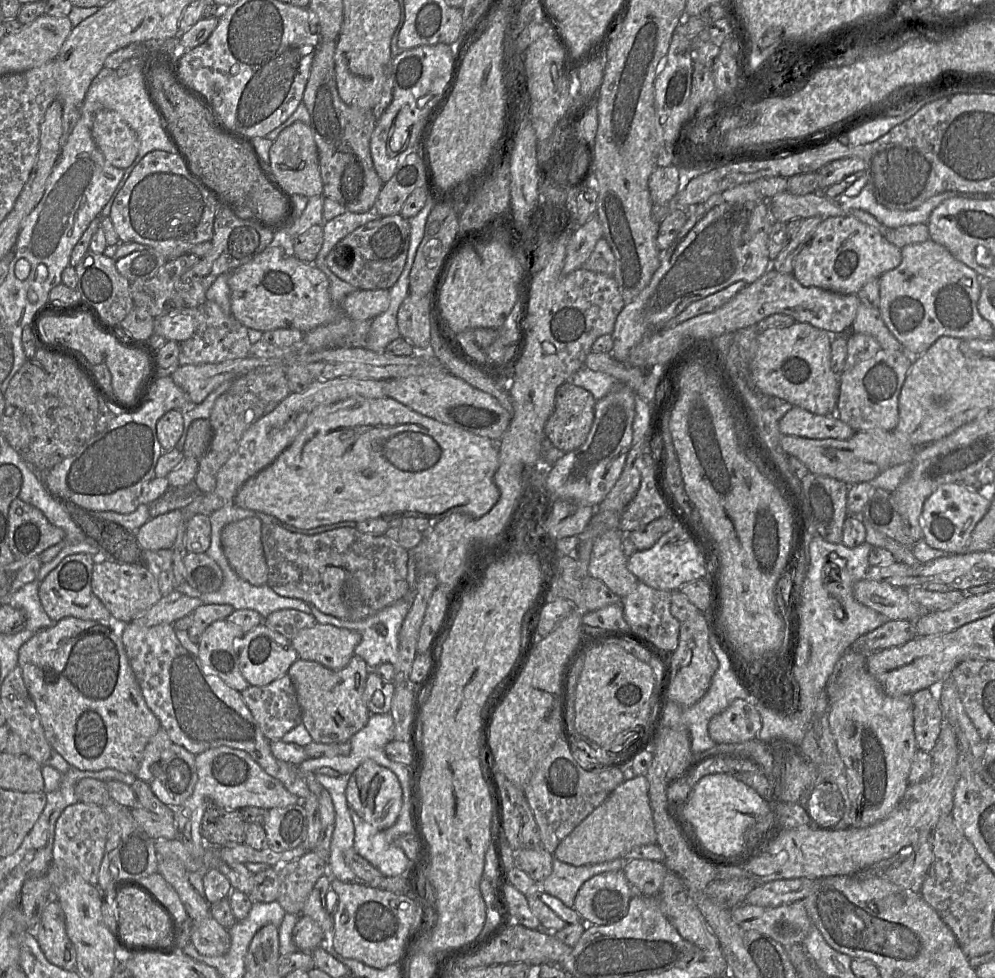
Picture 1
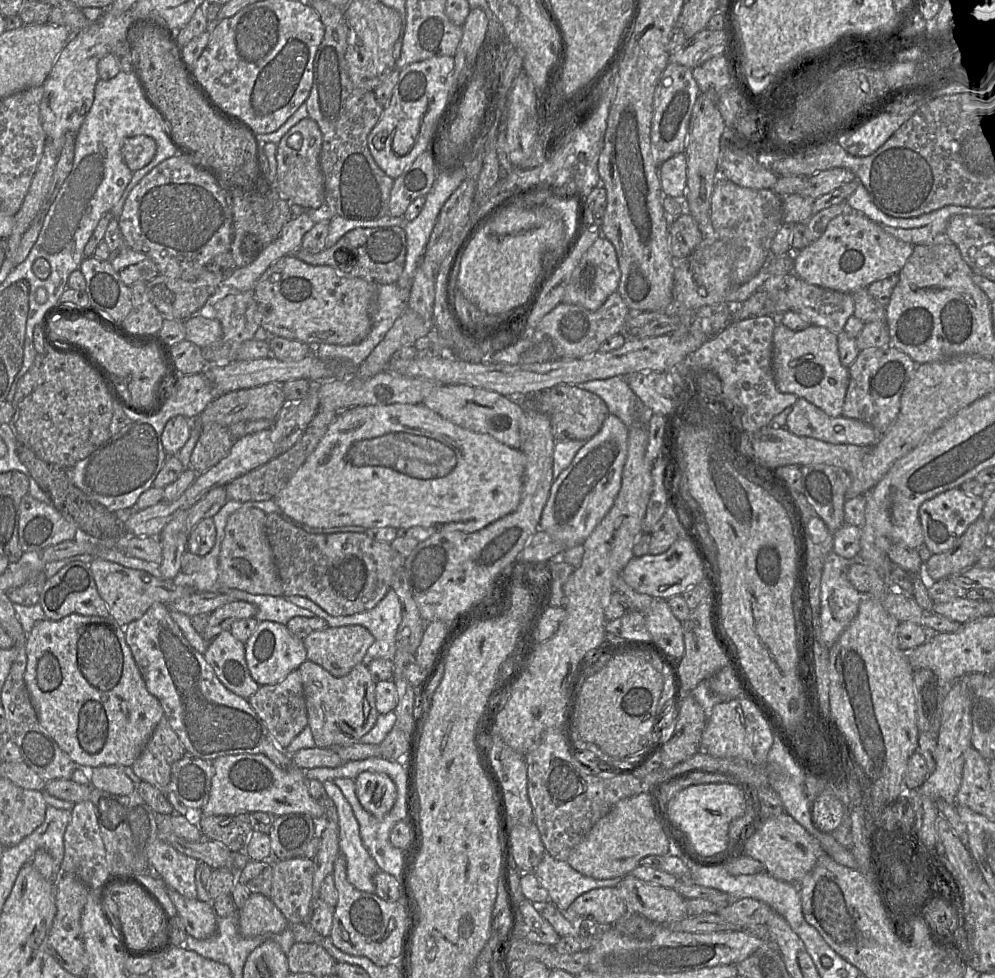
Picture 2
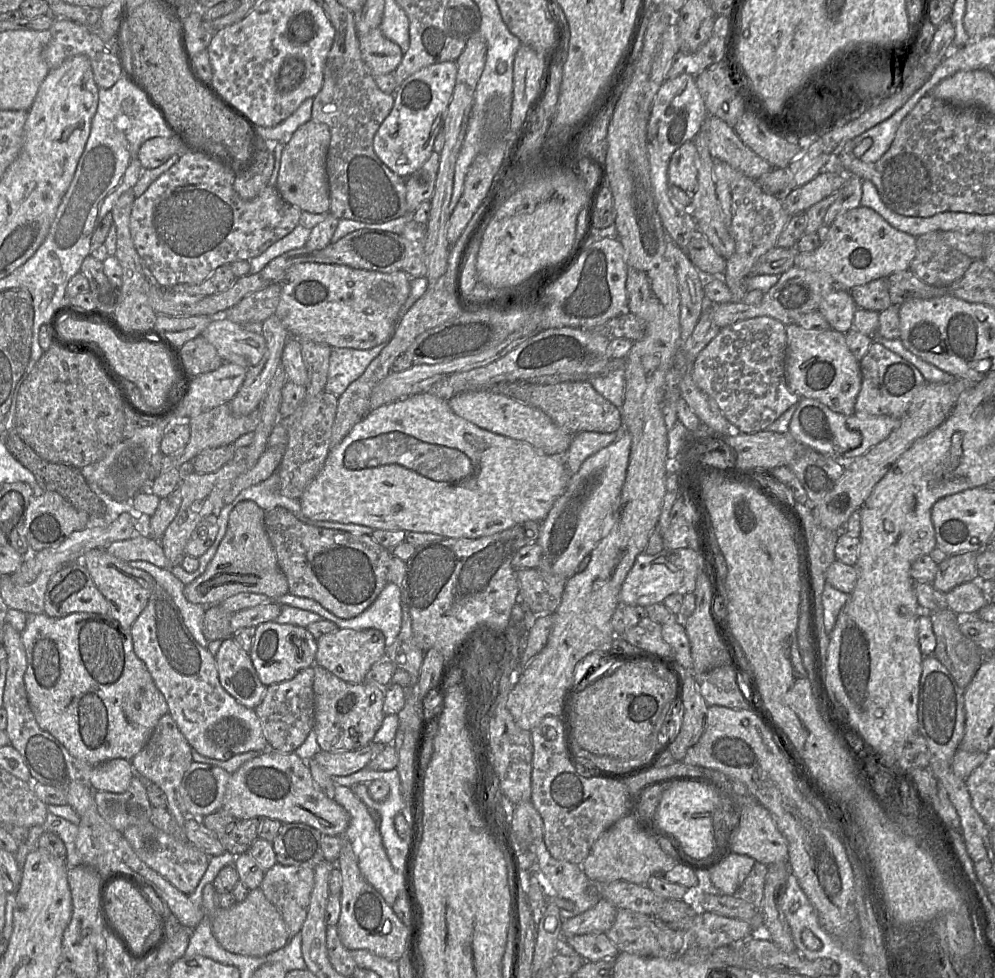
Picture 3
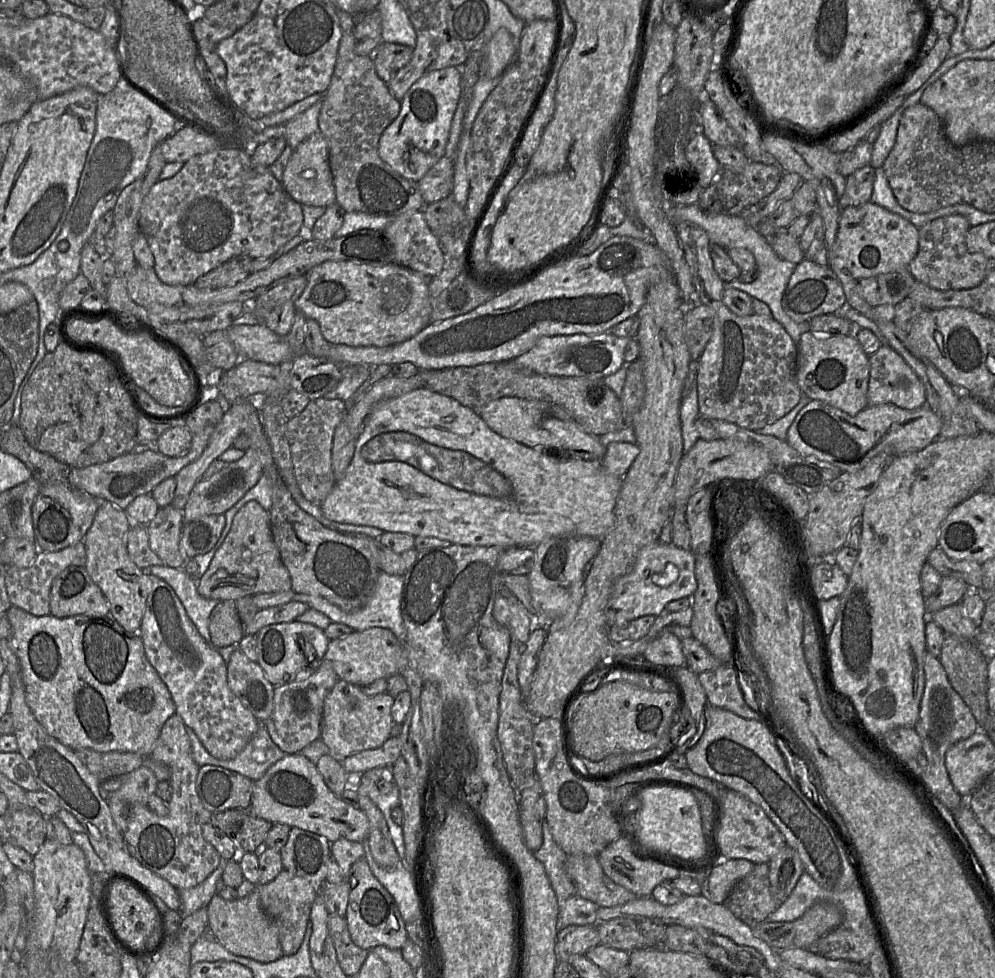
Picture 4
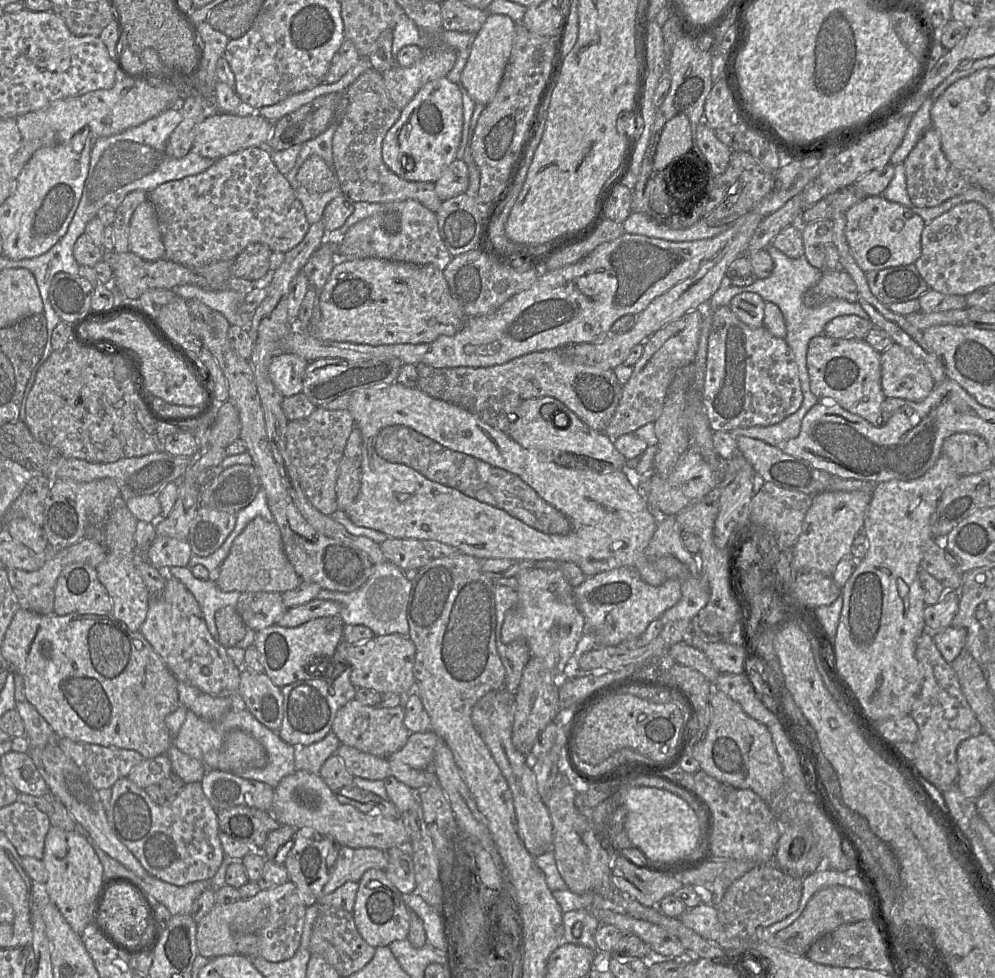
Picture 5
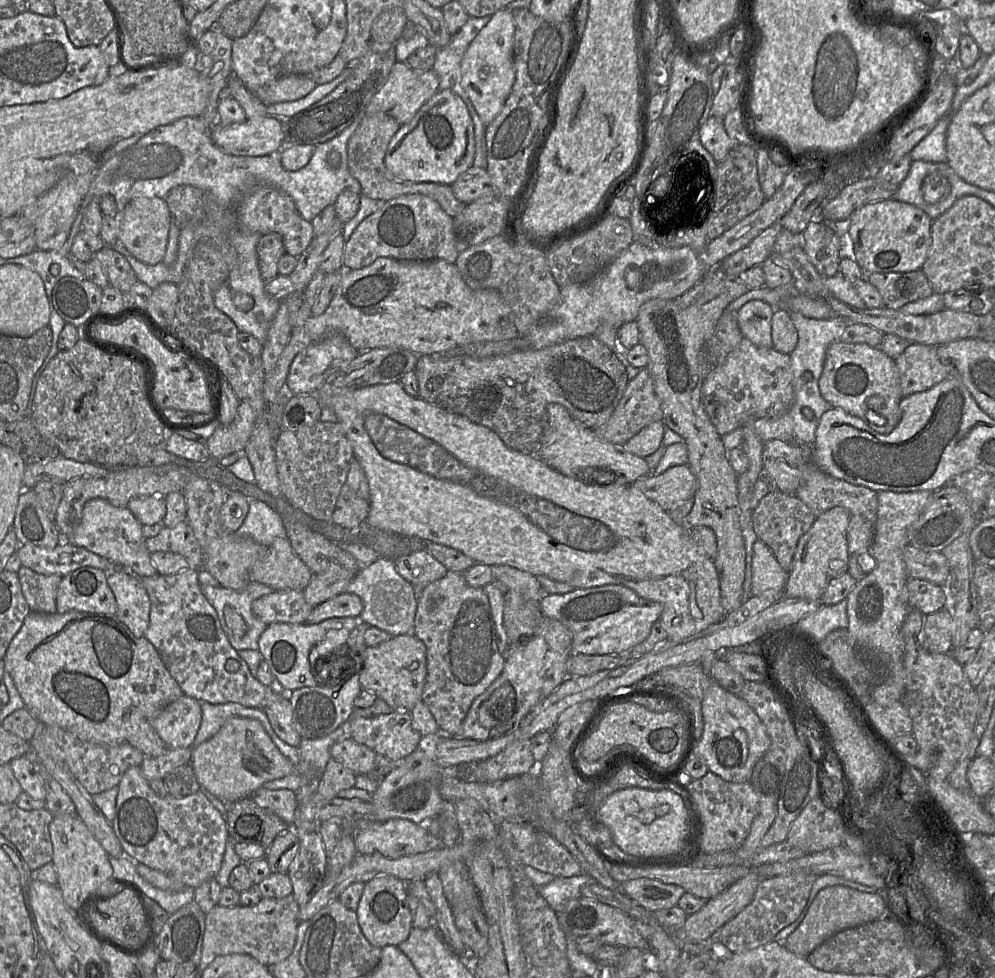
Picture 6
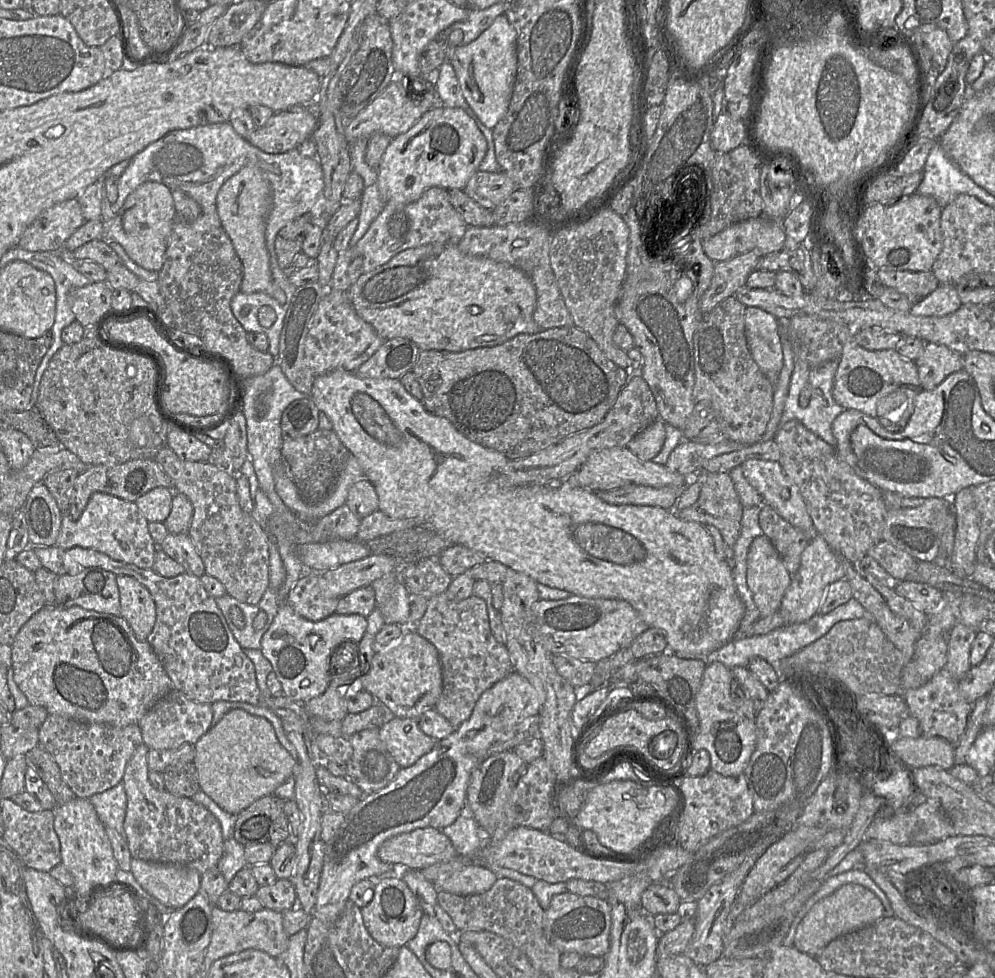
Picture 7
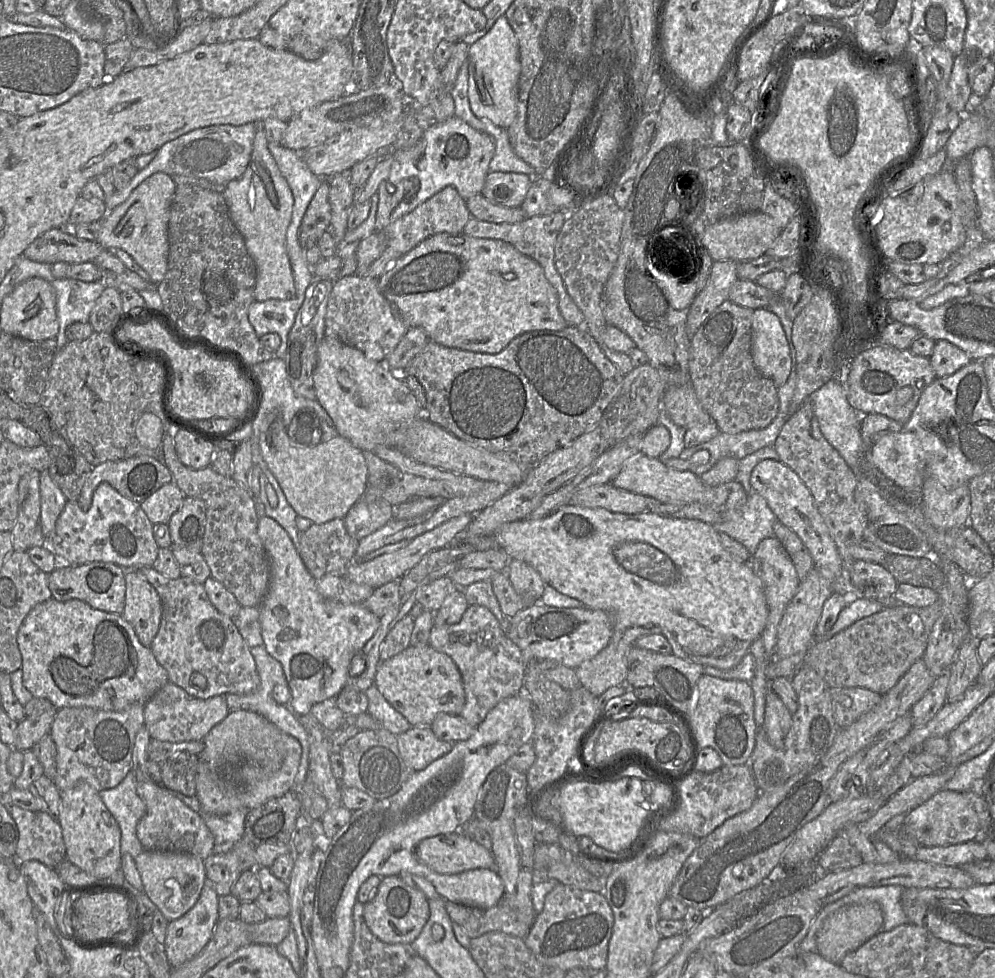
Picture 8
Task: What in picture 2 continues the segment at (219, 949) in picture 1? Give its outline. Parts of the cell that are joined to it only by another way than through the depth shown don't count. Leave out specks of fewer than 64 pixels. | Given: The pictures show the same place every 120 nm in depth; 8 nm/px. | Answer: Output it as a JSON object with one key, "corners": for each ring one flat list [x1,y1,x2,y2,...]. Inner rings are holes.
{"corners":[[168,886,167,894,184,924,187,935,204,940,215,934,216,914,211,903,187,899]]}

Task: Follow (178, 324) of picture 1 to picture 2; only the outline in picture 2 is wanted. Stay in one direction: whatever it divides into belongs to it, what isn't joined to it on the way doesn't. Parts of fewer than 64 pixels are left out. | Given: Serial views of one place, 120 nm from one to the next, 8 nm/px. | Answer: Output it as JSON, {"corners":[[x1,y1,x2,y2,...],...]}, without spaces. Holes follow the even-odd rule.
{"corners":[[208,304,199,309,198,315,193,315,184,321,186,337,185,340,200,348,208,347,218,342,222,337,220,322,214,318,213,306]]}

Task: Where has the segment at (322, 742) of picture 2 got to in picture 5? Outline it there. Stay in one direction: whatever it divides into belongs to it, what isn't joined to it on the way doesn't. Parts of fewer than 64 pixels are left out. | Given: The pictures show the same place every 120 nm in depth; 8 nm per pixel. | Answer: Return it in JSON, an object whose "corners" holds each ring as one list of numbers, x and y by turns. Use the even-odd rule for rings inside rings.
{"corners":[[405,697,400,705,393,708,364,705,354,698,337,711,331,732,336,734,341,744,375,756,388,757,406,744,411,733,403,722,404,706]]}

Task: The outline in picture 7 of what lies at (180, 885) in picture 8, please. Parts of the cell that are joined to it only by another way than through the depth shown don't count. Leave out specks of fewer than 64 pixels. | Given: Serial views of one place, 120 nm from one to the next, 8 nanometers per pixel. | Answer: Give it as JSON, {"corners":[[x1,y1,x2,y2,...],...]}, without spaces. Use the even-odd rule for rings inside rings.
{"corners":[[133,858,131,872,145,891,172,909,182,908,200,890,202,874,183,865]]}

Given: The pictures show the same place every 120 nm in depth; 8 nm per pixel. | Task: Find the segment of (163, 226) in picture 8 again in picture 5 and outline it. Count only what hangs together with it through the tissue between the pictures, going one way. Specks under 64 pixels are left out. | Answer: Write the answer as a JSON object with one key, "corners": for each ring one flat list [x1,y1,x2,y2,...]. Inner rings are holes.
{"corners":[[149,199,140,203,129,226,129,252,146,261,164,258,165,248,155,209]]}

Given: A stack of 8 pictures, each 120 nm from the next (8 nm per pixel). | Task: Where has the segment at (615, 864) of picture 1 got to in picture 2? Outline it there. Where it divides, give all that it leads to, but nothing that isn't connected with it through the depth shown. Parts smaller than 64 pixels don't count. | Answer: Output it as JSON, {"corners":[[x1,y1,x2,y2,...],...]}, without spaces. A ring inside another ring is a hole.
{"corners":[[547,852,534,873,549,892,551,902,566,911,580,895,597,888,615,887,622,878,597,880,576,871,567,861,558,861]]}

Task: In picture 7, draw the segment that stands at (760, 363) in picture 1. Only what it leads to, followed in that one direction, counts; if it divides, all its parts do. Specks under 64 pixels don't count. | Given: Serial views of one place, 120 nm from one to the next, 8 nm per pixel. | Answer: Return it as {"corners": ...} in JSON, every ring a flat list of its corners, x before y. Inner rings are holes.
{"corners":[[853,340,844,346,834,376,832,396,845,410,854,409,877,418,887,431,895,433,906,427,914,410,914,398,921,391,915,361,902,357,896,349,867,350],[897,390,904,390,907,393,907,403,899,411,884,413,882,417,878,417,879,400]]}

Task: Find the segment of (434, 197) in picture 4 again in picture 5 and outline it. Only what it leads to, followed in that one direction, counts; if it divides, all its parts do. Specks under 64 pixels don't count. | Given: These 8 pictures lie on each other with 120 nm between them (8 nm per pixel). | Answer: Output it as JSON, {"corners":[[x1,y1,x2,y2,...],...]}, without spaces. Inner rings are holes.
{"corners":[[455,159,434,183,435,191,441,201,466,193,468,185,468,166,461,159]]}

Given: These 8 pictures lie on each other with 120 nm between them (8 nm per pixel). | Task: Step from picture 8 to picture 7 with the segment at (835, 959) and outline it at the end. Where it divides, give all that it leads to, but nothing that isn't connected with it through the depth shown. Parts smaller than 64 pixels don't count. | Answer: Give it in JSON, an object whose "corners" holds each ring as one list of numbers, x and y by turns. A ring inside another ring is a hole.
{"corners":[[845,884,811,908,797,927,793,947,816,957,837,937,871,925,883,917,885,909,875,893,859,884]]}

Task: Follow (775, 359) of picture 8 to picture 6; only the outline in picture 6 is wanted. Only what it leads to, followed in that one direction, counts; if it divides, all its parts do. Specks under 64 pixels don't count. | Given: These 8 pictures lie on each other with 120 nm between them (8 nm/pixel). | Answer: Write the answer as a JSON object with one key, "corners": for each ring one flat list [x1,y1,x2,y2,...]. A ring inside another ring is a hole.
{"corners":[[749,300,736,312,737,322,744,338,754,345,772,348,771,320,775,308,762,300]]}

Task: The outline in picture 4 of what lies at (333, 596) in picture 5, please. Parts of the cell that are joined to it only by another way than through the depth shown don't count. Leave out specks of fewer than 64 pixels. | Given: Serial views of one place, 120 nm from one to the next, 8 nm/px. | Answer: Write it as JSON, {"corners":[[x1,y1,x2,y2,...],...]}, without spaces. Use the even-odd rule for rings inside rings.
{"corners":[[381,572,369,601,357,612,347,613,324,598,295,593,293,600,307,604,310,608,318,610,327,615,332,622,342,623,354,629,363,631,372,627,388,628,405,646,405,627,401,615,401,599,403,593,404,580,401,575,390,575]]}

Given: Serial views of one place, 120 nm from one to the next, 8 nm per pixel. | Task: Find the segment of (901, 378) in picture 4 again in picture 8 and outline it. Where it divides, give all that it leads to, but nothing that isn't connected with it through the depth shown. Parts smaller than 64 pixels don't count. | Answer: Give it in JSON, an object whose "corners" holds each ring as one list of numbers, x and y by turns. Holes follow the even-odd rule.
{"corners":[[938,340,935,342,929,361,936,377,943,378,966,366,972,359,952,343,946,340]]}

